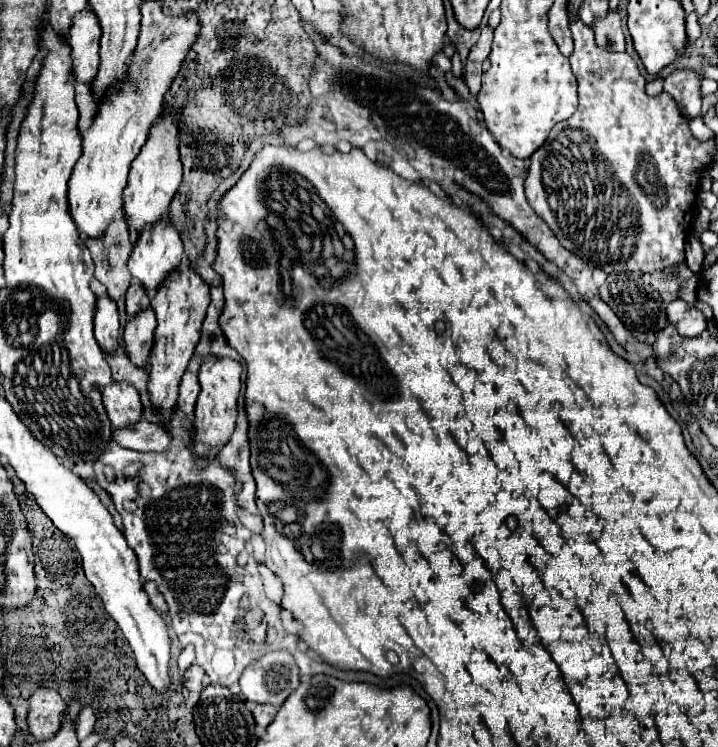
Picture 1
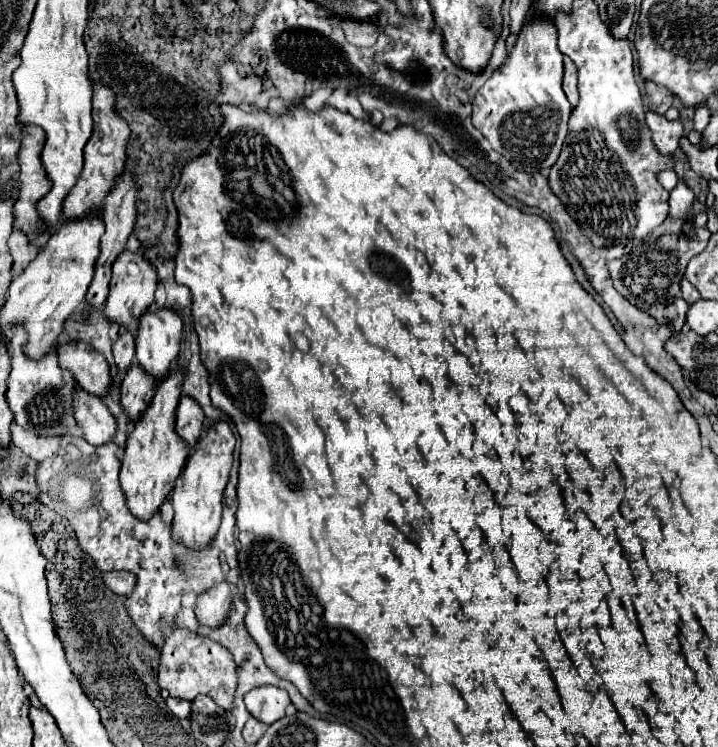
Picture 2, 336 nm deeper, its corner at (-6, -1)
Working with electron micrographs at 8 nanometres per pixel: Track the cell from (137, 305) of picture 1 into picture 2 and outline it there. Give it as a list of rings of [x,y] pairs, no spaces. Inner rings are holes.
[[[123,331],[117,341],[113,343],[113,357],[115,357],[115,363],[121,371],[125,371],[133,359],[135,359],[135,339],[131,335],[131,331]]]

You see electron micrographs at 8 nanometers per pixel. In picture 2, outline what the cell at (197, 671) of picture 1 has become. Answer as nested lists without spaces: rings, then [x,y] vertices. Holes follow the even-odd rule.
[[[169,697],[169,699],[167,699],[167,707],[169,707],[171,713],[177,715],[177,717],[189,717],[189,713],[191,713],[191,703],[185,701],[185,699]]]

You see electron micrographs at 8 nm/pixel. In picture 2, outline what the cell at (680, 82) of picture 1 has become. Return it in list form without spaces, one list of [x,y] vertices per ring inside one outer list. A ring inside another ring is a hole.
[[[647,111],[647,125],[653,131],[653,143],[659,153],[669,155],[679,147],[679,139],[683,137],[683,123],[679,119],[669,121],[665,115]]]

